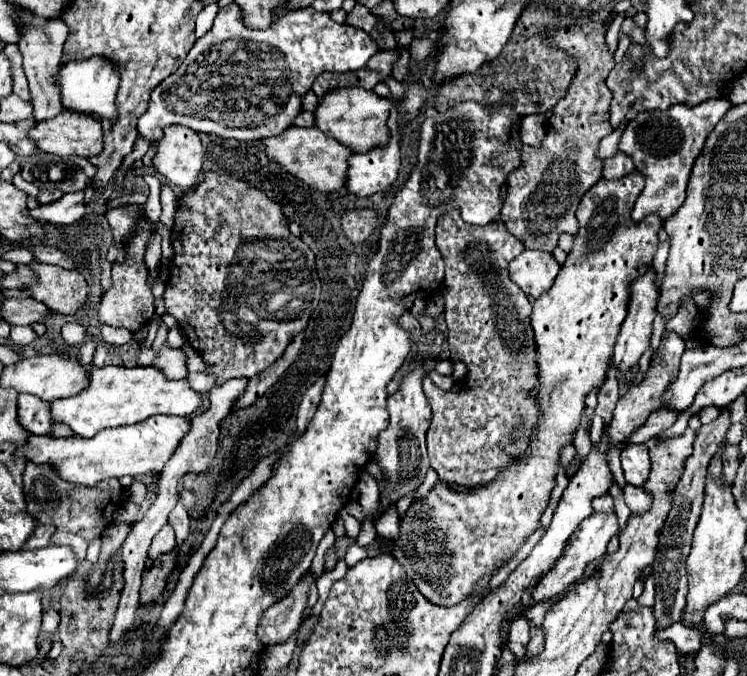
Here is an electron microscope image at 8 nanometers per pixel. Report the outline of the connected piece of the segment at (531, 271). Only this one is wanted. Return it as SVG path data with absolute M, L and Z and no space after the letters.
M524 250L510 262L512 280L522 288L526 296L536 300L550 290L560 266L552 254L540 250Z

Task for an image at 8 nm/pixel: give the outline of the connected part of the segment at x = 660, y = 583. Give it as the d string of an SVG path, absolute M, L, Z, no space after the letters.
M724 408L712 424L702 426L698 430L698 436L696 436L696 442L694 442L694 452L688 458L686 468L684 468L684 476L682 476L682 480L680 480L680 484L676 486L676 492L674 492L672 510L670 510L664 526L658 530L658 546L656 546L656 558L654 558L654 564L652 564L652 574L654 574L654 580L656 580L654 614L656 614L656 620L660 622L660 628L666 628L672 622L682 618L682 612L684 612L684 606L686 606L686 594L688 594L686 558L688 558L688 550L690 550L692 530L696 528L696 522L700 518L706 470L708 470L708 464L710 464L712 456L716 454L720 444L726 440L728 428L730 428L730 412Z

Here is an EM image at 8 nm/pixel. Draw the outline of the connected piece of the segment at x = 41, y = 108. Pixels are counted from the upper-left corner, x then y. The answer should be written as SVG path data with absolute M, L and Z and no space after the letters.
M20 10L16 16L22 30L20 30L20 52L24 58L24 74L30 82L30 94L32 94L32 106L34 106L34 118L36 120L46 120L54 118L56 114L62 112L62 102L60 102L60 86L56 84L56 74L60 70L60 60L62 60L62 46L68 36L68 26L56 18L56 20L44 20L38 18L32 12Z

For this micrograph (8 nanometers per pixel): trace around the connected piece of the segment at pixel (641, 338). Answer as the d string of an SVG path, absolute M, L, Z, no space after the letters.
M650 268L644 278L632 282L632 302L628 308L628 318L622 324L614 346L614 364L622 374L626 374L634 364L638 364L640 356L650 346L656 302L658 292L654 282L654 270Z

